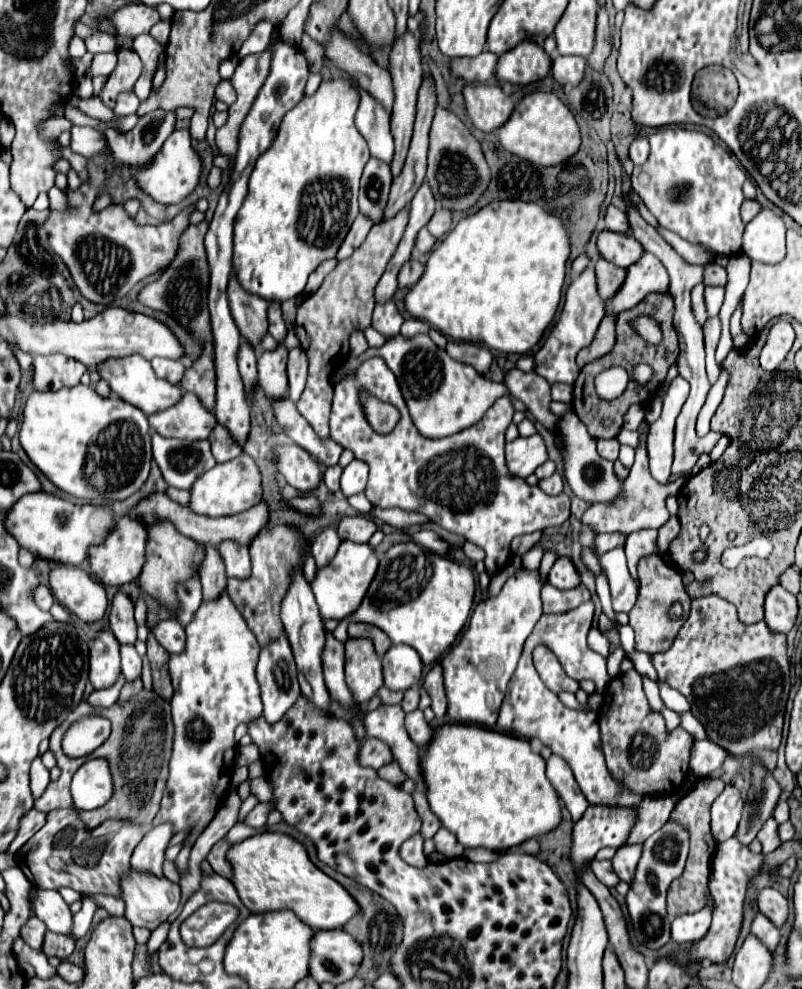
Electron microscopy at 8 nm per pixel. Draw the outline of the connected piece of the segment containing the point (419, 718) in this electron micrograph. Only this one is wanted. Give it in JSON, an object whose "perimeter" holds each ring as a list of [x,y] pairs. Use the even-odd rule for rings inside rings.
{"perimeter":[[[415,710],[415,712],[405,716],[405,728],[407,728],[409,738],[415,742],[415,746],[419,746],[419,750],[423,750],[433,736],[433,730],[425,722],[421,710]]]}

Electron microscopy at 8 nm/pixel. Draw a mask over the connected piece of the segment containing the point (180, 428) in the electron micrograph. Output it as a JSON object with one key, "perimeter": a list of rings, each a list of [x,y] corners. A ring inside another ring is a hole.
{"perimeter":[[[185,392],[175,406],[149,416],[151,430],[165,438],[203,440],[211,434],[215,422],[215,416],[207,412],[191,392]]]}

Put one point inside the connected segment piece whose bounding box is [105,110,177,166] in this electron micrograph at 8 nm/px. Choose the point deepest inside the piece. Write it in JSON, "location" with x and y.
{"location":[139,145]}

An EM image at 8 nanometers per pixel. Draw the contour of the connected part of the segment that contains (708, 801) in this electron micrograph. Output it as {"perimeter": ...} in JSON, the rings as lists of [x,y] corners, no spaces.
{"perimeter":[[[701,778],[695,788],[683,796],[675,810],[673,810],[673,820],[679,820],[689,832],[691,832],[691,850],[689,850],[689,858],[685,864],[685,872],[671,882],[669,890],[667,890],[667,914],[669,918],[675,918],[679,914],[687,914],[687,912],[699,912],[705,904],[707,904],[707,878],[709,878],[709,858],[711,858],[711,850],[715,850],[715,838],[711,836],[711,818],[709,818],[709,808],[715,802],[715,798],[723,792],[725,784],[721,780],[715,778]]]}

